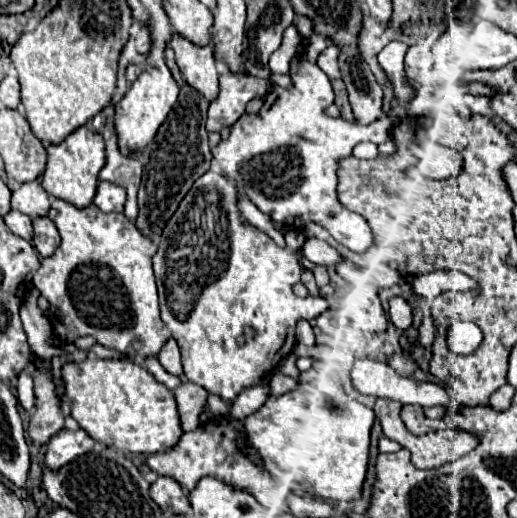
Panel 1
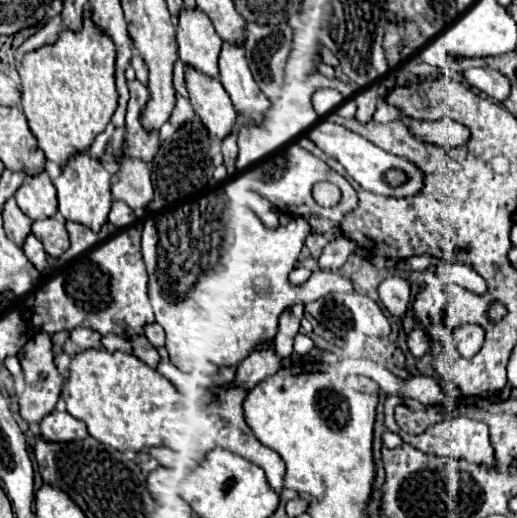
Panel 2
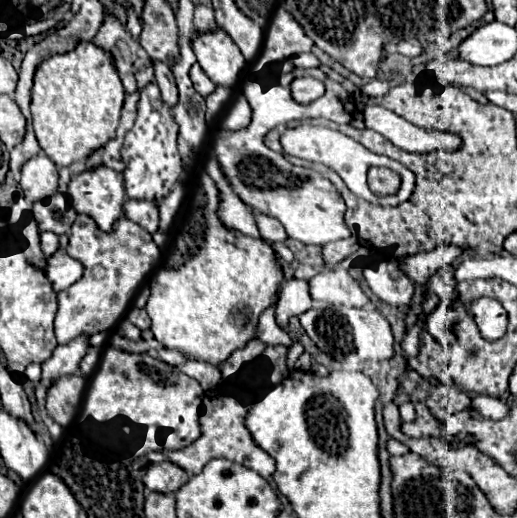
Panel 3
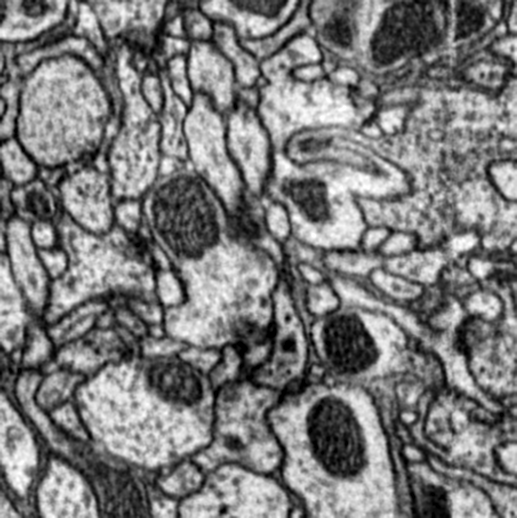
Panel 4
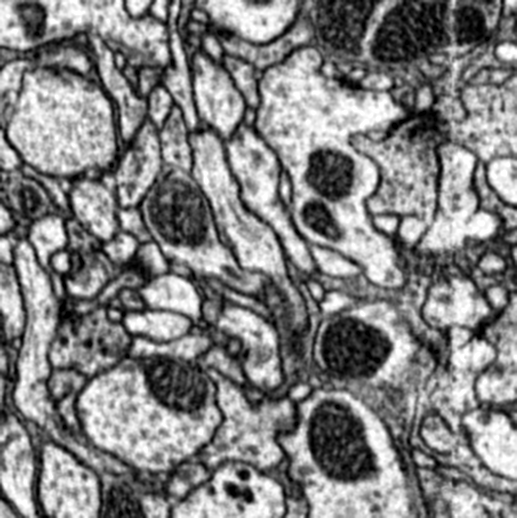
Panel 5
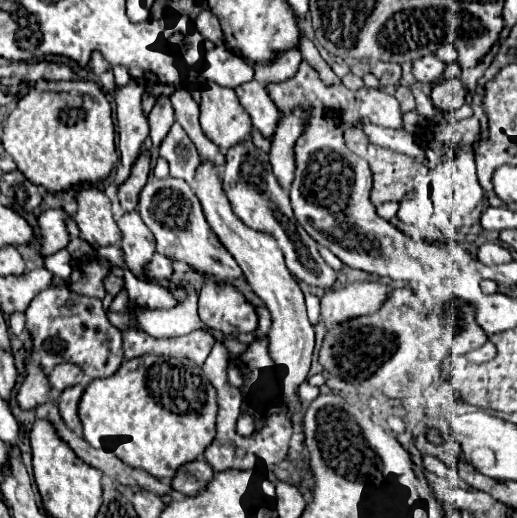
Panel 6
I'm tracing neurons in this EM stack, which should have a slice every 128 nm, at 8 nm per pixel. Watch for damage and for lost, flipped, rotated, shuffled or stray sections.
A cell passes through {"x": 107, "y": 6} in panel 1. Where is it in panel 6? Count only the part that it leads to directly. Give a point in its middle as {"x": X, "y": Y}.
{"x": 50, "y": 154}

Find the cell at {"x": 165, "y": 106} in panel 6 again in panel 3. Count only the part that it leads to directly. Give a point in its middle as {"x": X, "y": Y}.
{"x": 163, "y": 73}

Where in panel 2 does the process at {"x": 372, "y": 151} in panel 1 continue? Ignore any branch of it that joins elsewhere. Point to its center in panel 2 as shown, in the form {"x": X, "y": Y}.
{"x": 367, "y": 102}

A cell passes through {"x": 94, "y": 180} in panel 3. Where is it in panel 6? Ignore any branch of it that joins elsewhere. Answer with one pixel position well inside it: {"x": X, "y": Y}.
{"x": 95, "y": 221}

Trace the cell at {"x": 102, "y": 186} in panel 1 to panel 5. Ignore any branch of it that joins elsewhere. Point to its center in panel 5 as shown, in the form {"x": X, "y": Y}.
{"x": 130, "y": 220}

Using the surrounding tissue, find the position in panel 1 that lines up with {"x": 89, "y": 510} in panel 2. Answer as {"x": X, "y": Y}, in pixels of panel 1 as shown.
{"x": 95, "y": 517}

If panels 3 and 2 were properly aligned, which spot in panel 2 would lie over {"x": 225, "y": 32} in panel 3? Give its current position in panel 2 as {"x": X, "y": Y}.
{"x": 215, "y": 40}

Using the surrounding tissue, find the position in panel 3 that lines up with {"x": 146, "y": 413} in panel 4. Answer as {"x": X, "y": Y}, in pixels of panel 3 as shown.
{"x": 134, "y": 407}

